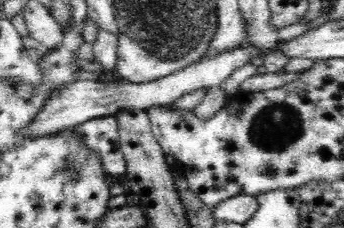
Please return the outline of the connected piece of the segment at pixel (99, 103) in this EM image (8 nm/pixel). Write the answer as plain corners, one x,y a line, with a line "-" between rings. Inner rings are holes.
245,44
214,56
205,56
191,65
159,78
149,83
131,83
127,81
119,82
99,82
97,80
79,80
73,81
67,85
61,85
51,91
51,95
43,101
43,107
33,117
29,127
19,129
17,134
25,138
34,138
35,136
51,136
65,128
75,128
84,121
101,117
113,116
123,109
143,109
159,105
169,105
177,101
185,93
193,93
195,89
201,87
218,87
225,81
235,69
249,63
253,57
259,55
257,47
251,44

